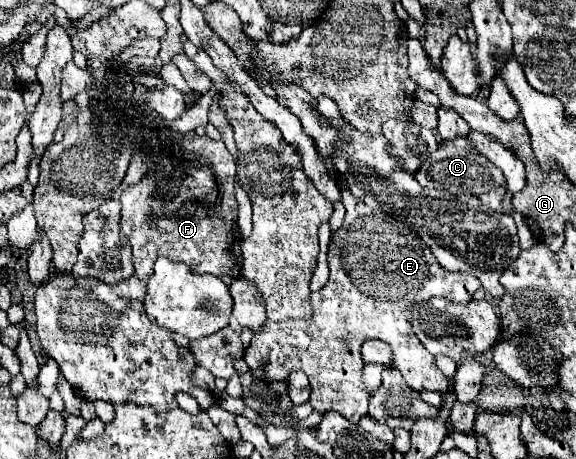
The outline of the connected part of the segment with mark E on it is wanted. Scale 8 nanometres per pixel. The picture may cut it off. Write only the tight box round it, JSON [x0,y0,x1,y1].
[245,176,481,424]

